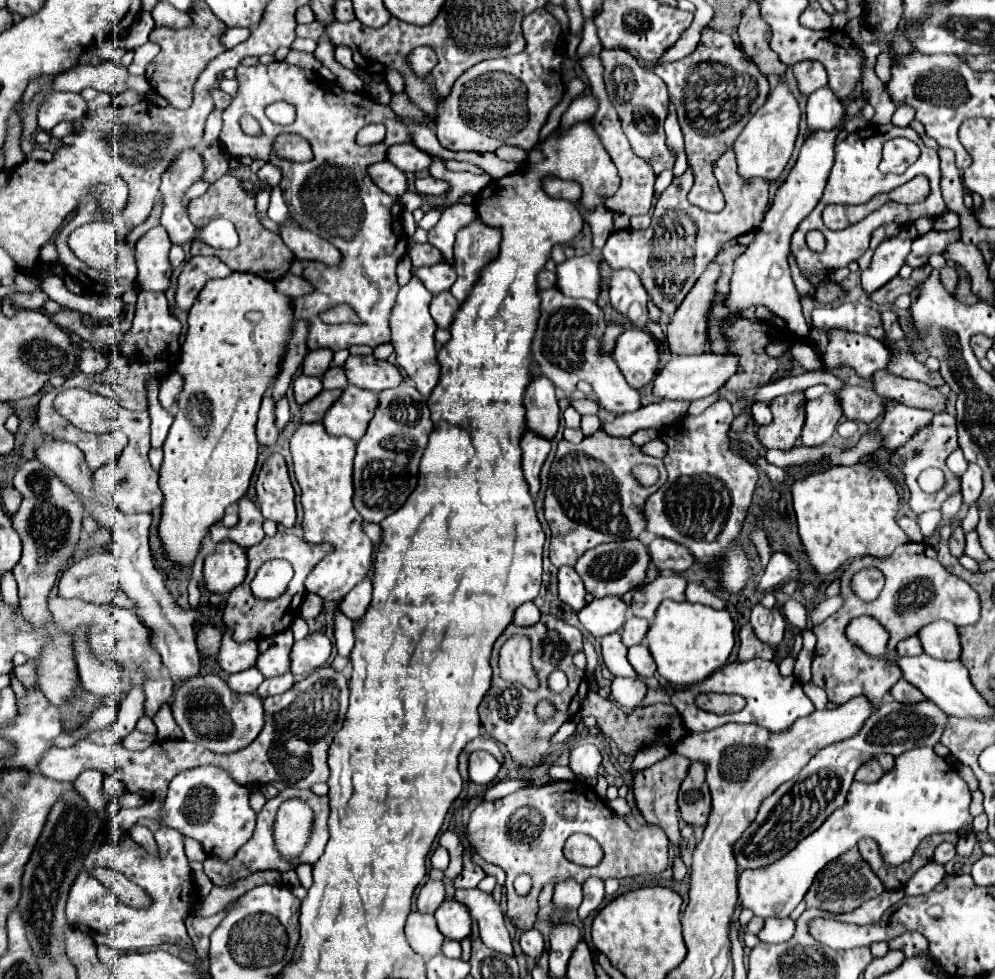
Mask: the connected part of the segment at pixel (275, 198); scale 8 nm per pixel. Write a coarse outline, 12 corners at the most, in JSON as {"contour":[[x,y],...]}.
{"contour":[[280,186],[272,188],[268,216],[278,224],[288,218]]}

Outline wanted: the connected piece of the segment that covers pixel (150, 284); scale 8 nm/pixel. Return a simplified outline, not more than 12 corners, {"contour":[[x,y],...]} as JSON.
{"contour":[[162,226],[136,242],[138,286],[164,292],[170,238]]}

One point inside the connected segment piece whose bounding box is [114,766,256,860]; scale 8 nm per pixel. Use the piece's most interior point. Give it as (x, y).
(204, 803)

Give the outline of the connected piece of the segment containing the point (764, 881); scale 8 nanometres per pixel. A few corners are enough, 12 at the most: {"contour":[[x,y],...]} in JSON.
{"contour":[[933,748],[876,784],[788,856],[740,872],[742,906],[786,918],[814,876],[862,836],[884,862],[974,818],[970,790]]}

